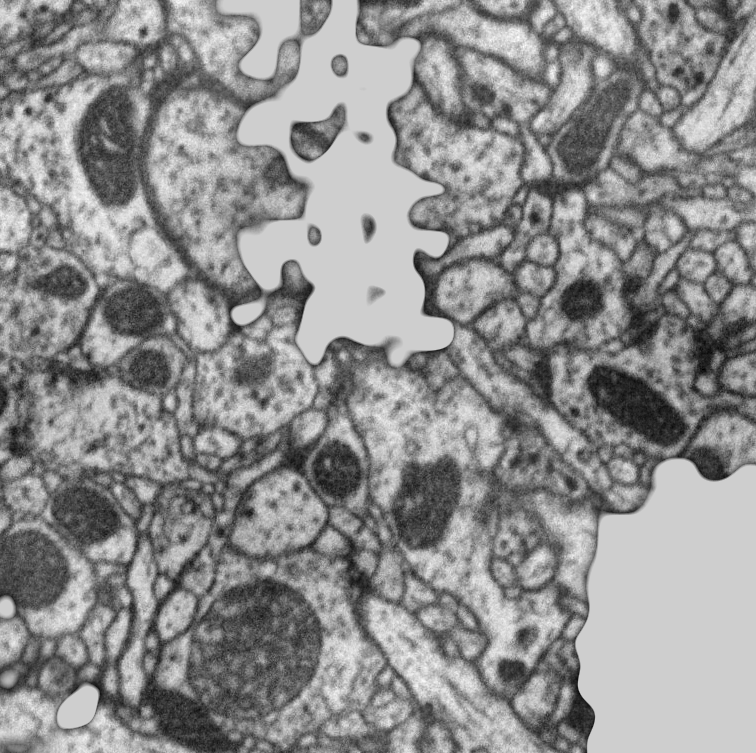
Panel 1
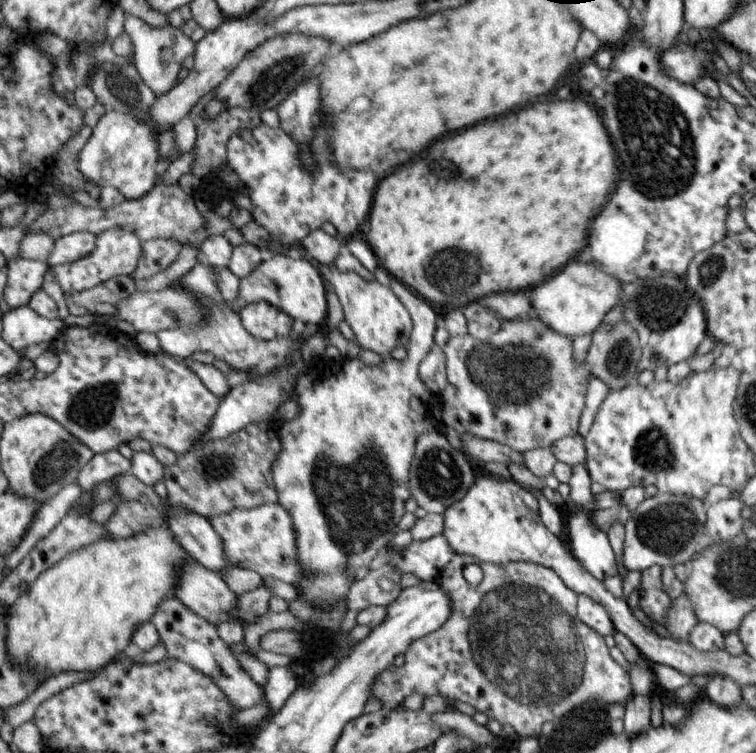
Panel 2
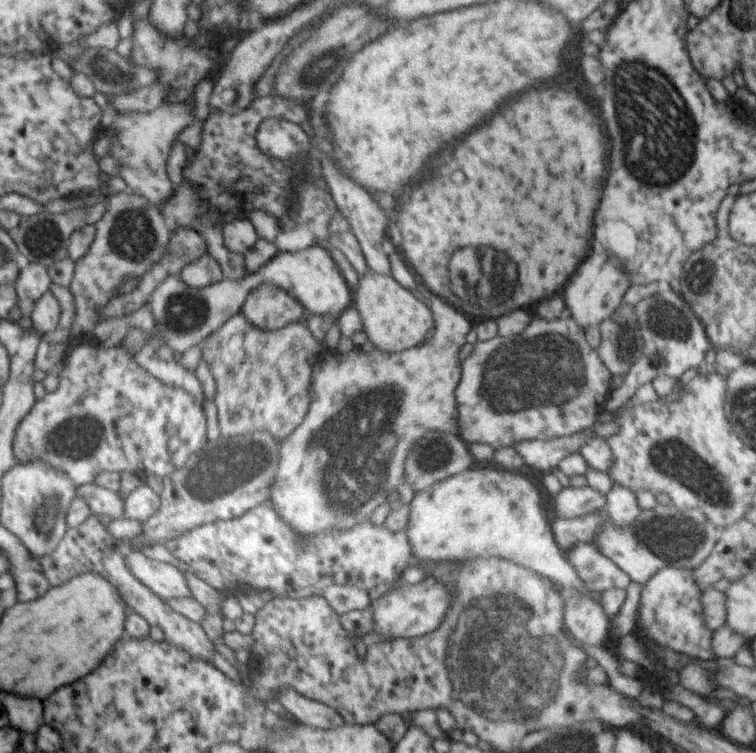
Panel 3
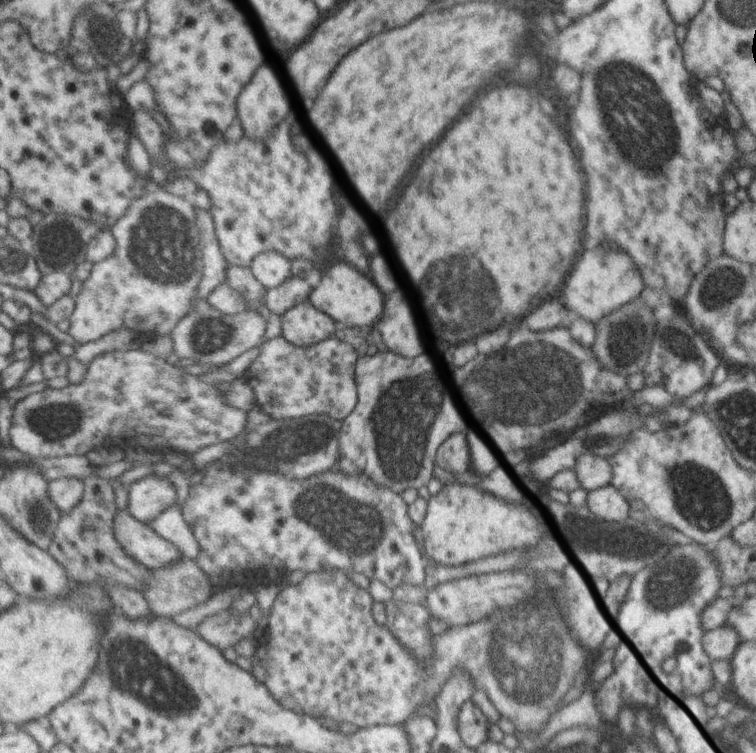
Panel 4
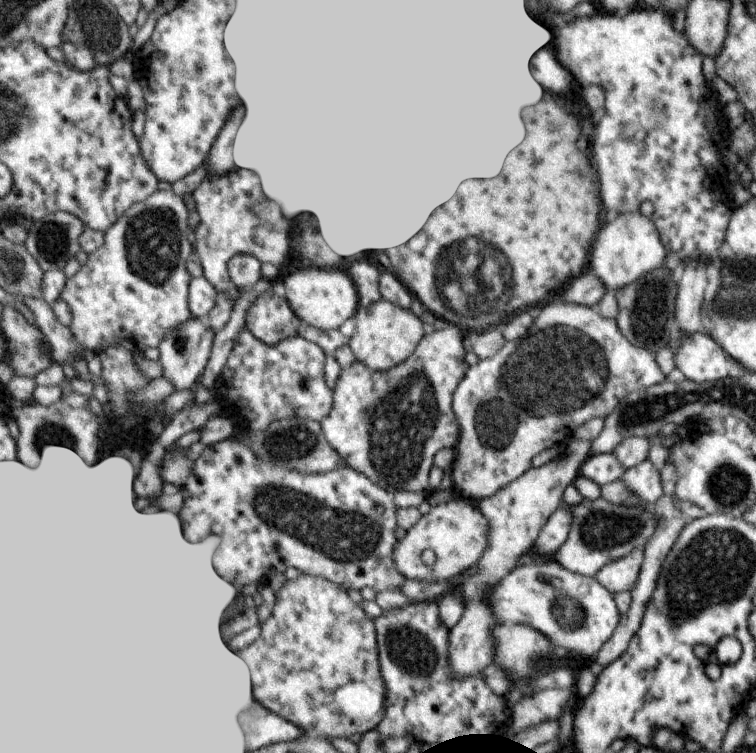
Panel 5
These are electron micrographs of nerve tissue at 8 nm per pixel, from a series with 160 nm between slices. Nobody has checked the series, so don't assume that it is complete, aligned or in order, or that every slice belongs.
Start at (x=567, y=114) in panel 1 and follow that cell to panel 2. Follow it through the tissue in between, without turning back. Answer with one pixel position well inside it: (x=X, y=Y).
(x=158, y=55)

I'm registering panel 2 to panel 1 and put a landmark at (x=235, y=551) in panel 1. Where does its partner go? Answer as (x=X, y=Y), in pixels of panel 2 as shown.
(x=532, y=550)

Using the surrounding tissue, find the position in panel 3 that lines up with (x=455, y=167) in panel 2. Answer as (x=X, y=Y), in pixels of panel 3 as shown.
(x=474, y=166)

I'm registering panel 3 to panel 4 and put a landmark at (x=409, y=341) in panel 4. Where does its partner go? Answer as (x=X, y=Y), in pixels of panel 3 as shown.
(x=389, y=341)

